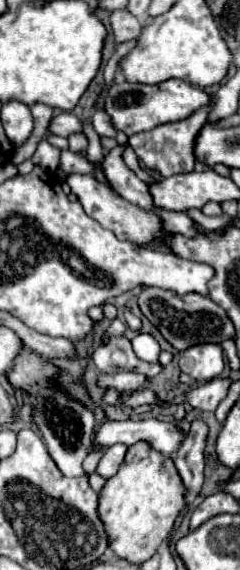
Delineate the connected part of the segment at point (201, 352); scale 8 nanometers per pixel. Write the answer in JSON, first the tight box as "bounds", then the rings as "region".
{"bounds":[179,343,223,383],"region":[[[203,343],[189,347],[179,357],[179,367],[197,383],[207,383],[221,375],[223,363],[223,349],[213,343]]]}

